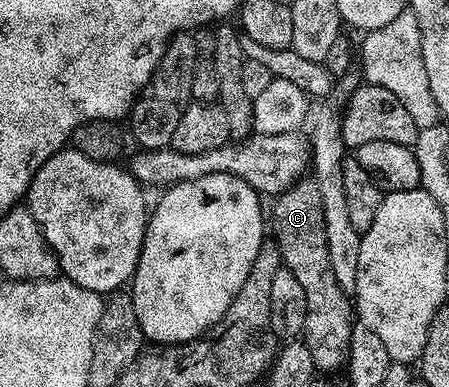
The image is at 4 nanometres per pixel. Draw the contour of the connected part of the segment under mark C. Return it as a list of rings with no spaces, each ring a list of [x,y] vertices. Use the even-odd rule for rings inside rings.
[[[301,178],[292,184],[285,192],[280,193],[271,201],[270,208],[270,232],[274,237],[276,249],[280,252],[283,267],[298,278],[302,291],[306,293],[306,321],[303,323],[302,342],[310,350],[319,369],[334,368],[338,364],[343,365],[347,359],[349,338],[354,323],[354,306],[349,295],[342,290],[334,273],[330,268],[329,251],[326,248],[326,230],[324,229],[323,208],[318,186],[312,178]]]

